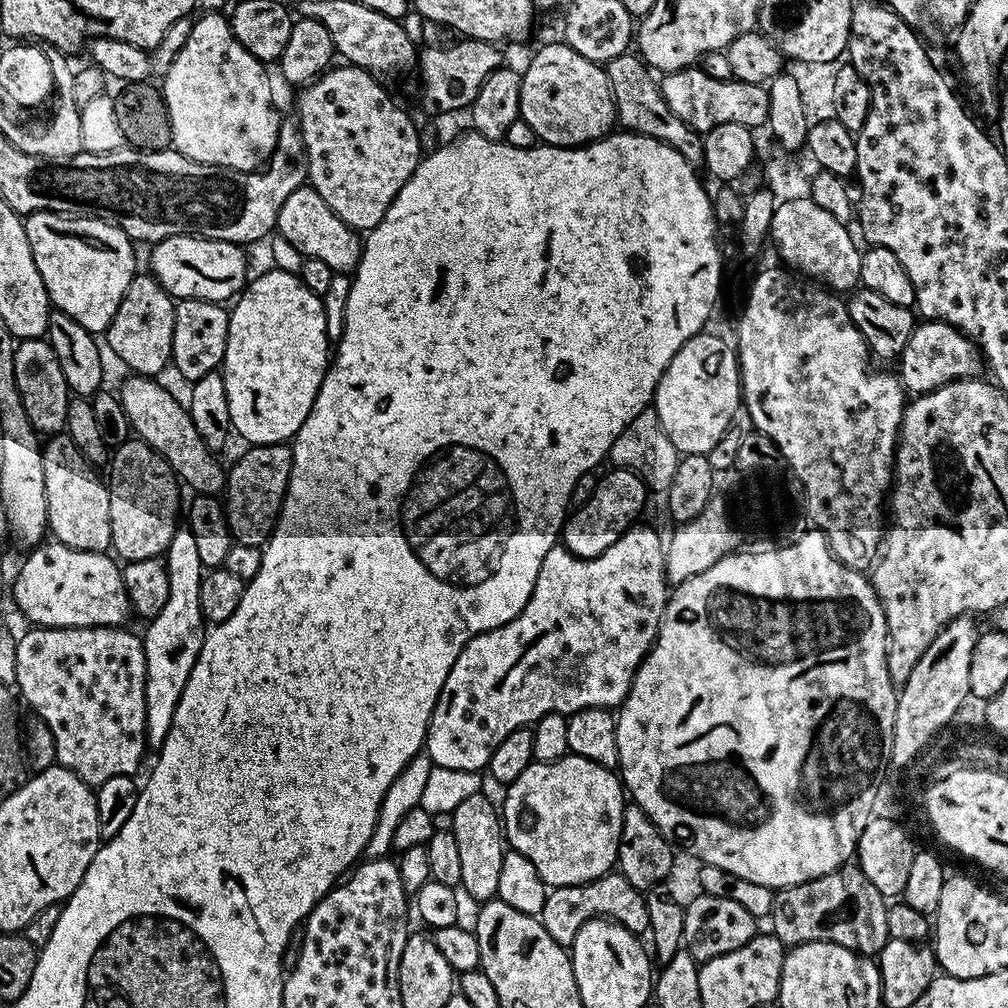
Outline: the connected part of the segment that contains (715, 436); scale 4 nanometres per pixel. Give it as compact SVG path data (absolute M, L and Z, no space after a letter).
M708 330L691 336L678 354L670 358L670 366L666 366L656 387L654 407L666 438L670 438L680 454L707 456L722 434L733 427L732 419L742 408L737 349L722 337L711 336Z

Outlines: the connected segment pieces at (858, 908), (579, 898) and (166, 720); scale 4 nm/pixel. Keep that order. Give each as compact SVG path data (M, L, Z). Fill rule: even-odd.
M849 862L810 882L779 889L772 898L770 932L785 946L829 940L862 956L876 958L890 939L886 926L888 906L889 901L874 887L874 882Z
M613 870L585 884L571 884L565 888L551 889L538 917L546 934L550 934L554 942L565 946L572 945L582 925L601 918L610 919L637 934L647 933L650 914L647 913L645 893L630 886L630 882L626 882L626 878L620 875L619 871Z
M177 527L166 553L166 563L170 578L170 594L166 594L166 606L162 606L162 610L147 625L148 633L143 633L142 636L146 654L146 740L156 750L162 746L170 730L170 722L174 722L178 698L182 698L186 678L190 678L190 670L194 670L194 662L198 662L198 654L202 650L206 635L206 621L200 605L200 584L204 581L206 569L202 558L198 558L198 545L194 543L194 534L188 527Z

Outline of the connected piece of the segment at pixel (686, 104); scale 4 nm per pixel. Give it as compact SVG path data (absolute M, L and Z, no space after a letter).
M699 66L680 69L667 73L659 81L662 98L666 98L666 106L682 118L695 132L701 134L714 130L714 126L722 126L726 122L738 122L753 130L768 123L768 89L762 84L742 82L735 78L718 81L704 73Z

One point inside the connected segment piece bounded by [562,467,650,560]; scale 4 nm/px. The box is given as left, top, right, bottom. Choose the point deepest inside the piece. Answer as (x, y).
(620, 495)

